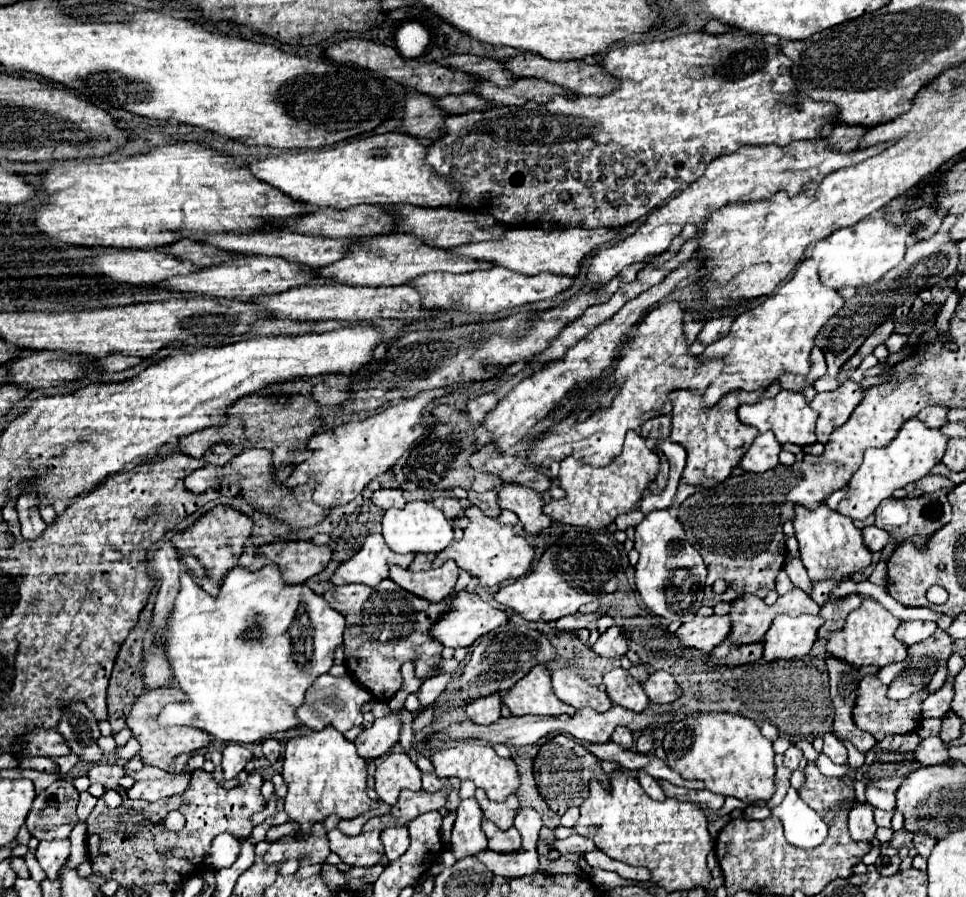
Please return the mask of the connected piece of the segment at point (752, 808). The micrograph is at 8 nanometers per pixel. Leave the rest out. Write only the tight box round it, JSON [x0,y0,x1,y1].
[743,805,771,819]

